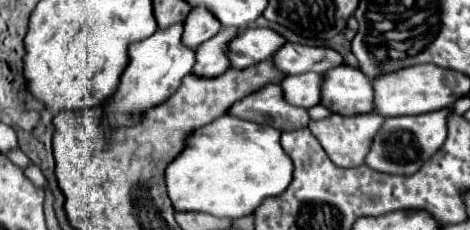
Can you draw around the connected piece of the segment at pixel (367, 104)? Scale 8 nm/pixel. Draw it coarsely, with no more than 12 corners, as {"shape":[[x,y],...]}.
{"shape":[[341,64],[325,74],[321,104],[345,116],[373,112],[373,82]]}

